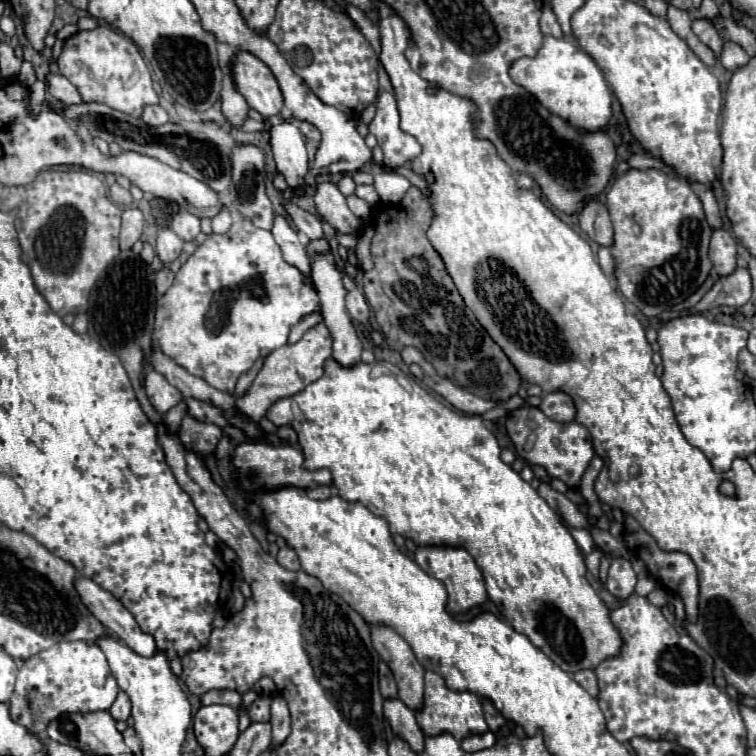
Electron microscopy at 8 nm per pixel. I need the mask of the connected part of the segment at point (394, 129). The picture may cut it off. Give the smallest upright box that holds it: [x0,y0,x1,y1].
[370,92,420,168]

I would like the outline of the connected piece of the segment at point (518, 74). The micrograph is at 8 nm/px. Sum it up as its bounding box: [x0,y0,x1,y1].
[508,36,612,132]

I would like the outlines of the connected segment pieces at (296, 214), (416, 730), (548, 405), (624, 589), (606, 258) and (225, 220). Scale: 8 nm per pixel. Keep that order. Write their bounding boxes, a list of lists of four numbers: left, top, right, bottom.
[[286,202,324,240],[384,698,424,752],[540,392,576,424],[606,558,636,600],[598,246,614,276],[212,206,232,234]]

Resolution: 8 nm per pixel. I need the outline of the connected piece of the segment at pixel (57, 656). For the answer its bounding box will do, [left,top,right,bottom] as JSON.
[10,642,118,732]

